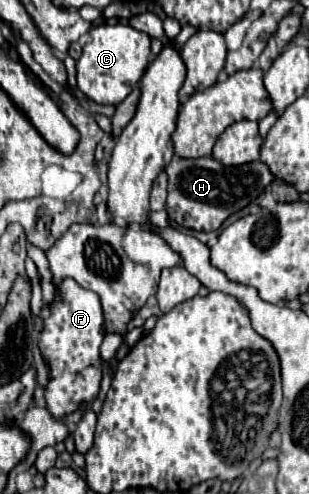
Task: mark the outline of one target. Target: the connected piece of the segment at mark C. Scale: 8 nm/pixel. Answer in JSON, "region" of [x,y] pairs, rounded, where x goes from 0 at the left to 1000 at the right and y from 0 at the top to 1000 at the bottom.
{"region":[[[317,51],[285,67],[272,107],[246,128],[252,180],[324,213],[382,213],[408,192],[447,176],[453,156],[485,128],[485,75],[427,59],[421,51]]]}

